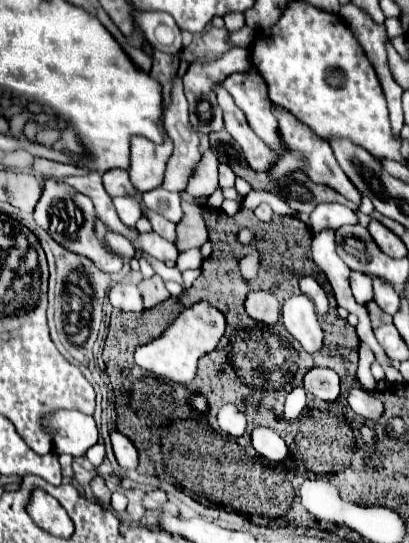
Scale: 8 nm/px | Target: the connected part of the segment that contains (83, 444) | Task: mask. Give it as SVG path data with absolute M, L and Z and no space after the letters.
M54 410L42 418L42 428L52 436L56 454L84 456L98 442L98 430L92 416L76 410Z

